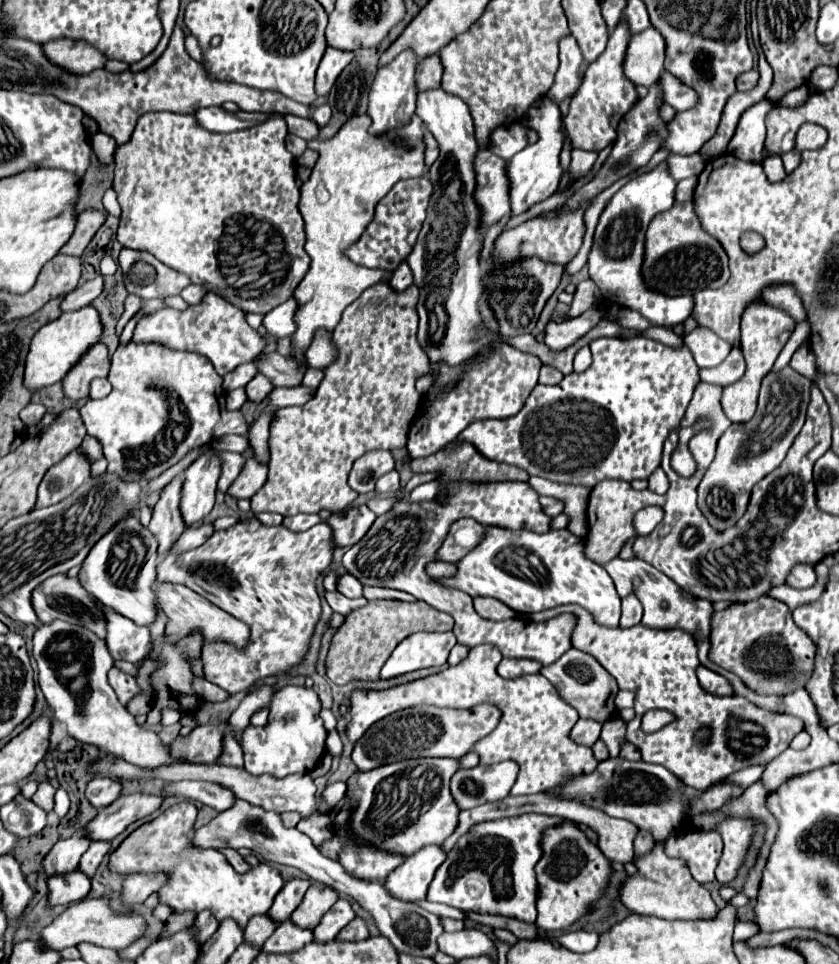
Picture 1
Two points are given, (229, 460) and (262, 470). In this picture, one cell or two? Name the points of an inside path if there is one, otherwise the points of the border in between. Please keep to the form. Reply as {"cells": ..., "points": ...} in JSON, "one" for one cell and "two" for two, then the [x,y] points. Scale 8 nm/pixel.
{"cells":"two","points":[[227,493],[230,485],[240,476],[244,468],[245,457],[243,454]]}

